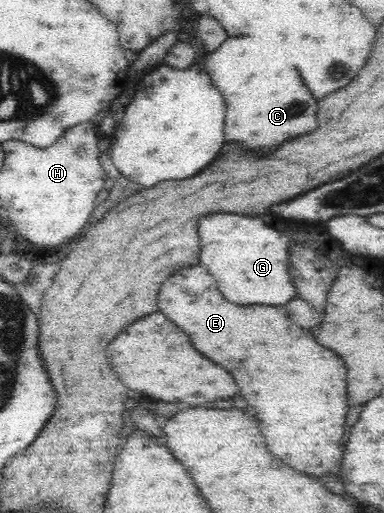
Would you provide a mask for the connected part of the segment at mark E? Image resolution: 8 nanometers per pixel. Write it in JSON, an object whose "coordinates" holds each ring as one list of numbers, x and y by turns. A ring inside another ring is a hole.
{"coordinates":[[202,264,196,268,182,270,178,278,168,278,166,284,162,284,158,296,158,308,190,336,190,342,198,348,198,352,210,356,210,360,222,364,222,368,234,374,238,386,242,388,244,398,250,404,254,404,254,412,260,422,262,434,266,436,266,444,274,456,278,456,284,464,292,466,298,472,306,472,316,478,324,474,334,474,340,478,342,452,344,452,342,440,344,440,344,424,348,412,348,390,346,390,346,366,332,350,320,346,308,330,290,324,284,306,280,306,282,308,280,310,268,306,236,306,228,302,218,292,214,278,208,274,208,270]]}

